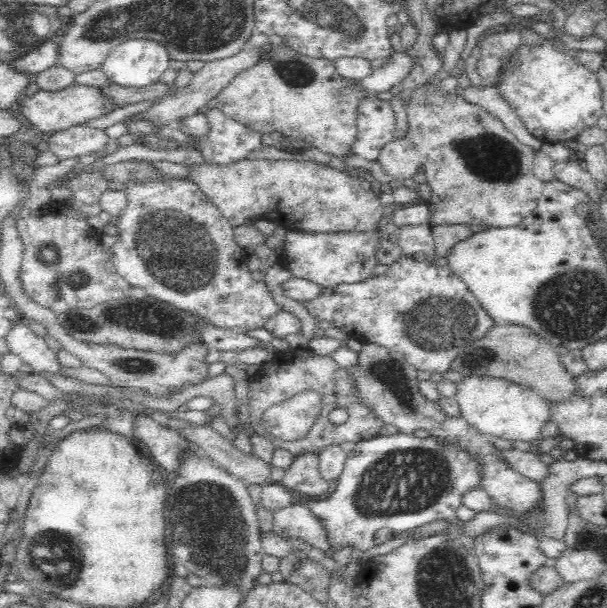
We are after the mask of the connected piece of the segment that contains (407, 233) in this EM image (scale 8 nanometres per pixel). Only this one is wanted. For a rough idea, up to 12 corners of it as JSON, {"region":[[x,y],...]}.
{"region":[[429,222],[397,226],[402,253],[435,259]]}

